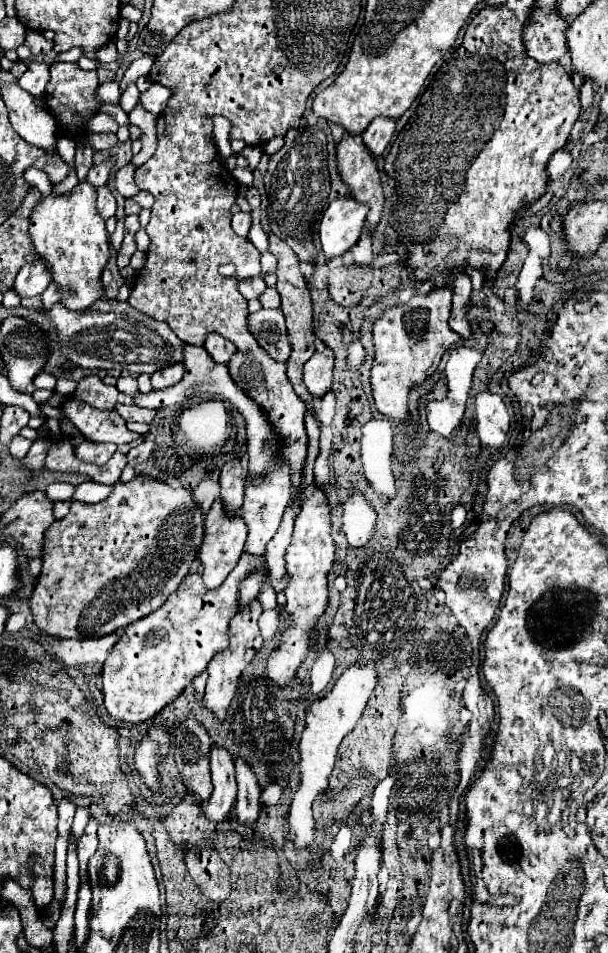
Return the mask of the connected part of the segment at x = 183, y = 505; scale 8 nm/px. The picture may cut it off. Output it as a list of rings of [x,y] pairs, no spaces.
[[[136,475],[132,481],[128,483],[116,483],[112,493],[100,501],[100,503],[82,503],[82,501],[72,501],[70,505],[70,513],[62,519],[52,523],[46,529],[44,535],[44,545],[42,545],[42,571],[40,571],[40,579],[36,589],[32,591],[30,597],[30,609],[34,615],[34,623],[38,625],[40,631],[44,631],[46,635],[58,637],[58,639],[90,639],[90,637],[104,637],[110,633],[116,633],[118,629],[124,629],[126,625],[130,625],[132,621],[138,621],[140,617],[146,617],[148,613],[156,611],[158,607],[164,605],[164,601],[168,599],[170,593],[174,593],[180,585],[180,581],[188,575],[190,571],[190,563],[196,559],[198,547],[202,543],[204,537],[204,515],[202,509],[198,507],[198,503],[192,499],[192,493],[188,489],[172,489],[166,483],[160,483],[156,479],[148,479],[142,475]]]

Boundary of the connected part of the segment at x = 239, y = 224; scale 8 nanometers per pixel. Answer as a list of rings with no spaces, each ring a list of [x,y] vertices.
[[[236,213],[234,217],[232,217],[232,229],[238,233],[238,235],[248,235],[248,231],[250,231],[250,225],[252,225],[252,219],[250,219],[250,213]]]

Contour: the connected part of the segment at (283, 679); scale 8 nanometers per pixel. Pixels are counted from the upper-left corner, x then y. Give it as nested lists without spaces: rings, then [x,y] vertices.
[[[316,487],[312,497],[302,505],[302,511],[296,515],[292,541],[286,549],[286,571],[290,575],[286,587],[286,613],[290,617],[290,627],[282,633],[280,645],[270,653],[266,661],[266,677],[278,687],[286,687],[294,681],[300,663],[310,651],[310,635],[328,607],[328,573],[334,563],[334,541],[330,537],[330,509],[326,505],[326,495]]]

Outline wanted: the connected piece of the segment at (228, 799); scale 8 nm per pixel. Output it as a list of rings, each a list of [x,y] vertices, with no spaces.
[[[212,745],[210,751],[210,767],[212,767],[212,781],[214,791],[208,803],[202,807],[204,815],[218,823],[230,817],[232,807],[236,803],[236,771],[234,771],[234,759],[228,757],[226,749],[220,749]]]

